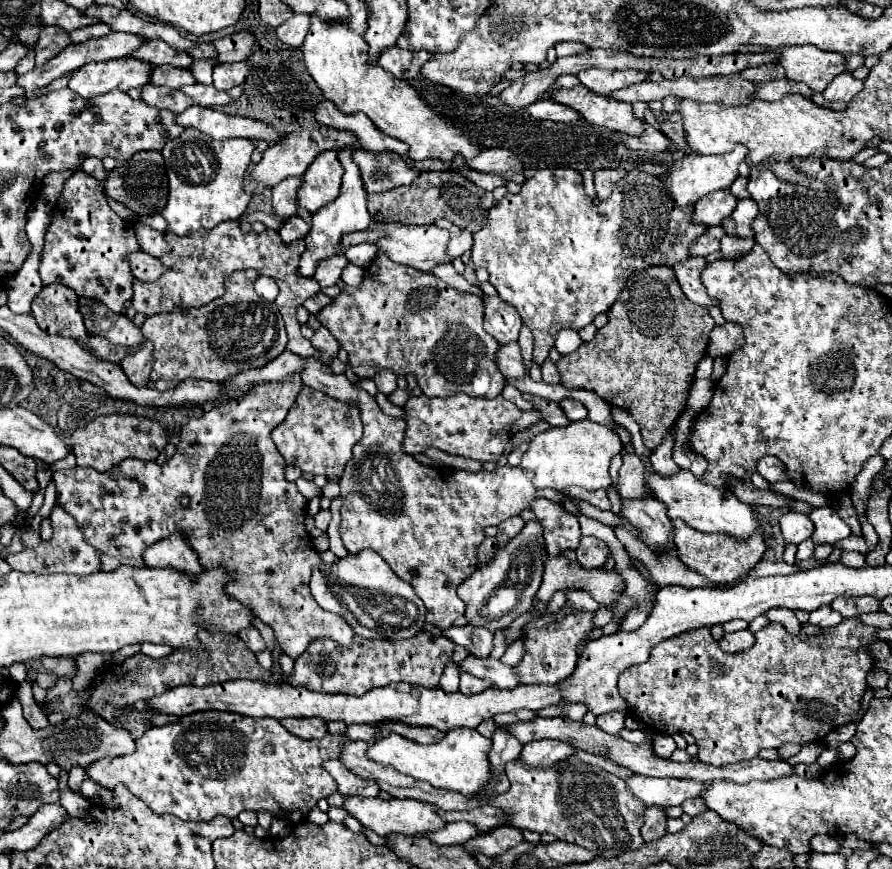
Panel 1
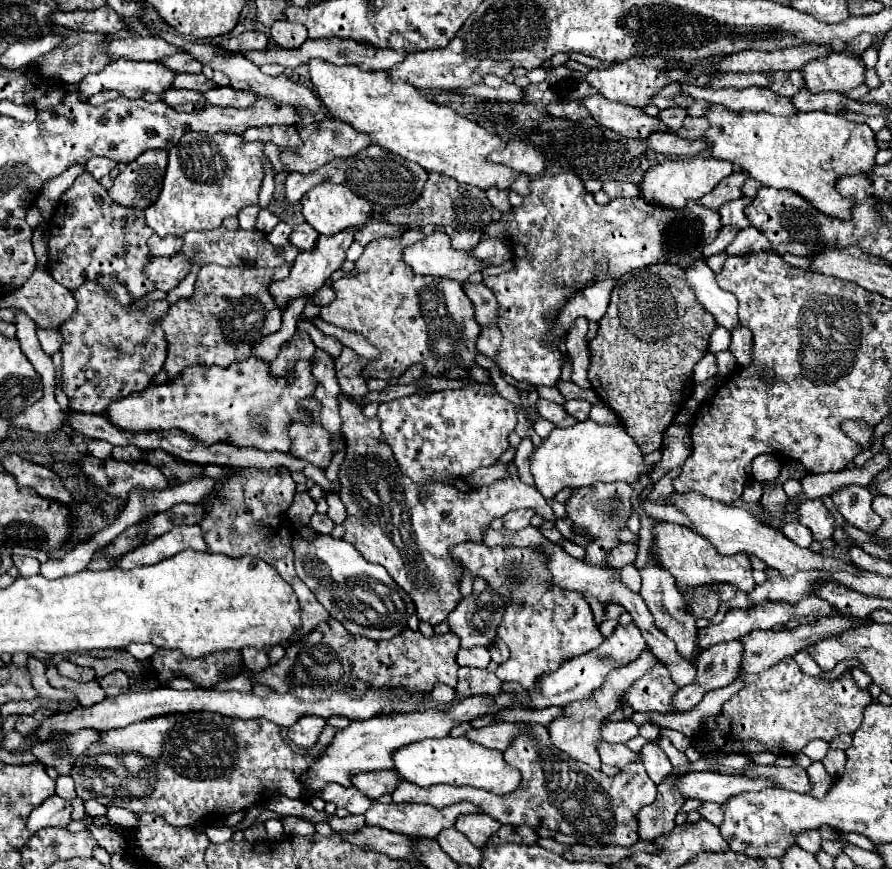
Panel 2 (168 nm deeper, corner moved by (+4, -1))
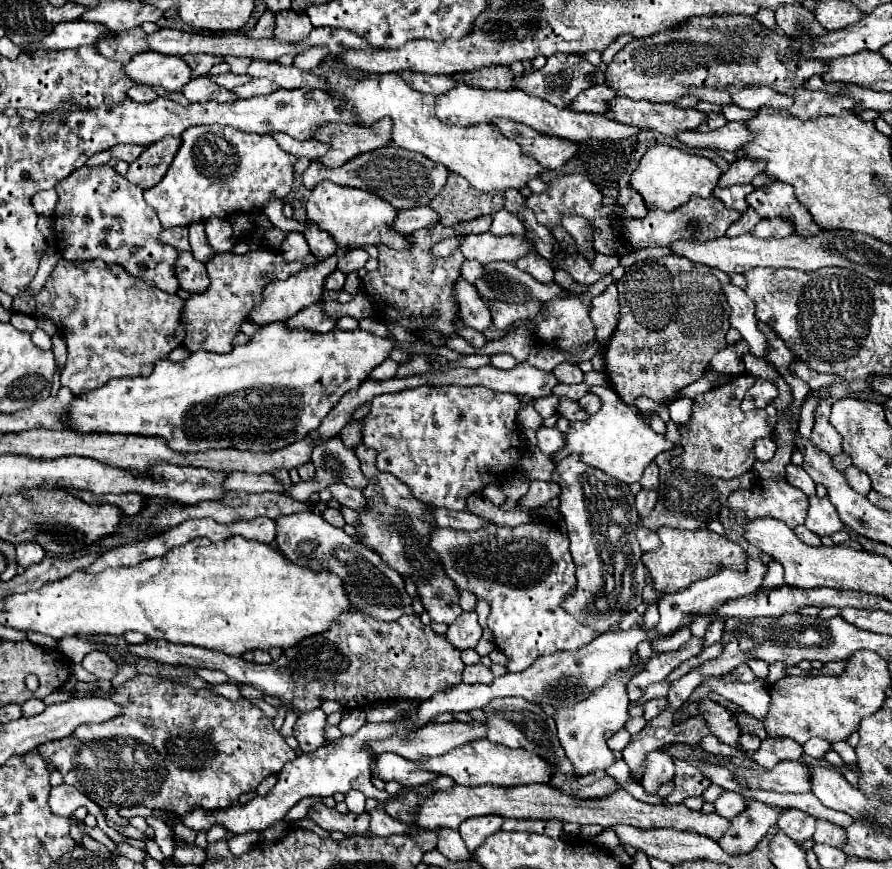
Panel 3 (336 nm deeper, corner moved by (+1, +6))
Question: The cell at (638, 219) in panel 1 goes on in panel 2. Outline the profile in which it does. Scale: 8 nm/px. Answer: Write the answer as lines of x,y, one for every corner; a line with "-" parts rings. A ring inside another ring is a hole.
559,174
553,178
535,178
531,182
531,194
525,196
523,206
513,208
513,212
503,214
501,222
493,222
483,238
509,238
513,250
515,268
511,272
503,272
499,276
483,278
483,284
495,292
499,300
499,330
503,334
503,342
499,346
499,354
495,356
497,366
501,372
513,376
519,382
531,382
535,386
555,386
563,366
563,354
559,350
547,350
541,342
543,332
553,328
553,322
545,320
545,314
553,308
563,308
569,298
573,298
581,288
591,286
597,280
605,280
607,276
623,276
633,268
645,268
651,264
667,262
679,264
687,268
695,260
703,258
703,246
711,244
719,234
721,220
719,212
711,212
697,202
689,202
683,210
661,208
657,204
649,204
639,198
615,198
609,206
599,206
593,200
575,174

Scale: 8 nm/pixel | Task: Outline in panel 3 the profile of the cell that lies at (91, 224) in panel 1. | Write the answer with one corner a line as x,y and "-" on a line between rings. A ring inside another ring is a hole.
110,165
80,167
56,185
58,205
54,209
54,233
60,257
66,261
102,259
106,265
120,265
132,277
154,281
166,293
176,293
174,257
178,251
158,241
162,225
158,215
142,197
142,187
128,185

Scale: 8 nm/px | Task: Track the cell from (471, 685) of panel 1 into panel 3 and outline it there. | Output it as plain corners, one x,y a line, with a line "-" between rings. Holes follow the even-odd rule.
476,663
476,665
466,665
464,669
464,683
490,683
494,679
490,667
484,667
482,663

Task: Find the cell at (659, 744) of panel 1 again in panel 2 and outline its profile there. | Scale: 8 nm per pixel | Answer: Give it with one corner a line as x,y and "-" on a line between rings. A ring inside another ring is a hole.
647,742
641,750
641,756
643,756
643,764
647,768
647,774
655,784
661,784
667,776
673,774
673,766
671,766
669,758
657,744

